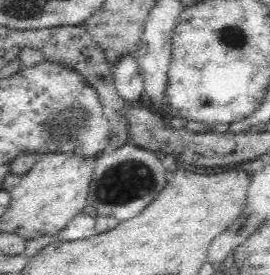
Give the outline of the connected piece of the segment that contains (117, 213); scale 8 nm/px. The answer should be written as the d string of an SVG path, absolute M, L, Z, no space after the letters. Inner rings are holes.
M132 142L126 143L109 152L103 151L95 161L91 183L89 183L88 203L95 207L98 215L108 215L116 219L117 222L127 221L131 217L137 217L159 195L159 192L168 182L165 178L166 172L167 170L163 168L158 153L146 150Z

